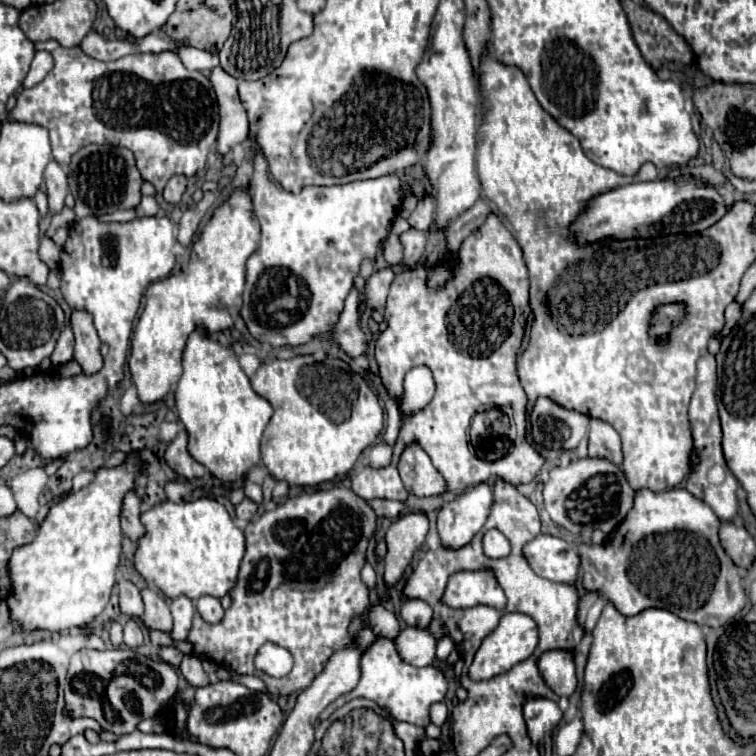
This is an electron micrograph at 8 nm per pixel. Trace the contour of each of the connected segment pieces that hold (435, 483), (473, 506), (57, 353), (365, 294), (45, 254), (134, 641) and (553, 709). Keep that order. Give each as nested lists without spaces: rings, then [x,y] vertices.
[[[409,444],[399,460],[399,474],[409,494],[435,496],[445,492],[445,480],[419,444]]]
[[[477,484],[439,510],[437,528],[443,546],[461,548],[471,542],[489,516],[493,504],[491,492],[489,484]]]
[[[63,328],[57,346],[51,354],[51,364],[53,366],[63,366],[73,358],[73,330],[71,328]]]
[[[383,268],[379,272],[373,272],[371,278],[365,282],[365,286],[361,288],[359,304],[365,302],[373,310],[383,310],[387,294],[389,294],[389,286],[397,274],[399,272],[395,272],[393,268]]]
[[[41,232],[41,244],[39,244],[39,258],[50,267],[50,269],[57,268],[60,263],[60,248],[55,246],[55,242],[51,238],[47,238]]]
[[[131,618],[125,622],[125,644],[129,648],[137,648],[143,644],[143,632],[139,628],[139,624]]]
[[[527,696],[523,702],[523,716],[525,716],[527,730],[529,730],[533,744],[539,744],[543,740],[543,736],[551,734],[553,728],[559,724],[561,710],[559,710],[557,702],[553,702],[553,700]]]

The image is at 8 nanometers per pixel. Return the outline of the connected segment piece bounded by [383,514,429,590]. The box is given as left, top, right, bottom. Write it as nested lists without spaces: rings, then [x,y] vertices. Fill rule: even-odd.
[[[405,514],[395,520],[385,536],[387,556],[385,556],[385,590],[393,590],[403,578],[407,566],[411,564],[417,548],[423,544],[429,522],[425,514]]]

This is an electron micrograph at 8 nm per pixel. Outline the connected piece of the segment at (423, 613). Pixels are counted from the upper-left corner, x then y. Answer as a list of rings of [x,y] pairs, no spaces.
[[[415,598],[415,600],[407,600],[401,608],[401,618],[407,624],[419,624],[419,628],[427,628],[431,618],[433,618],[433,610],[427,602]]]

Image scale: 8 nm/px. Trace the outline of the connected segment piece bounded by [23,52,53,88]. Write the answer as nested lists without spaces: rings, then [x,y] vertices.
[[[35,52],[35,58],[31,62],[31,70],[27,74],[27,78],[23,80],[25,88],[31,88],[35,84],[39,84],[39,80],[43,80],[43,76],[47,76],[47,72],[53,68],[53,60],[49,52]]]

